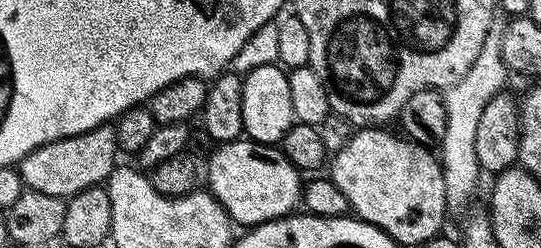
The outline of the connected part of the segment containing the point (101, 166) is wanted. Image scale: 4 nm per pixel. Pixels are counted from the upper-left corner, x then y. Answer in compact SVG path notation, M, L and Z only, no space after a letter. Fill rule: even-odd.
M113 126L93 127L79 135L45 143L28 153L17 164L22 182L36 193L48 193L51 197L69 200L70 196L89 187L105 184L112 169L119 162L120 152Z

